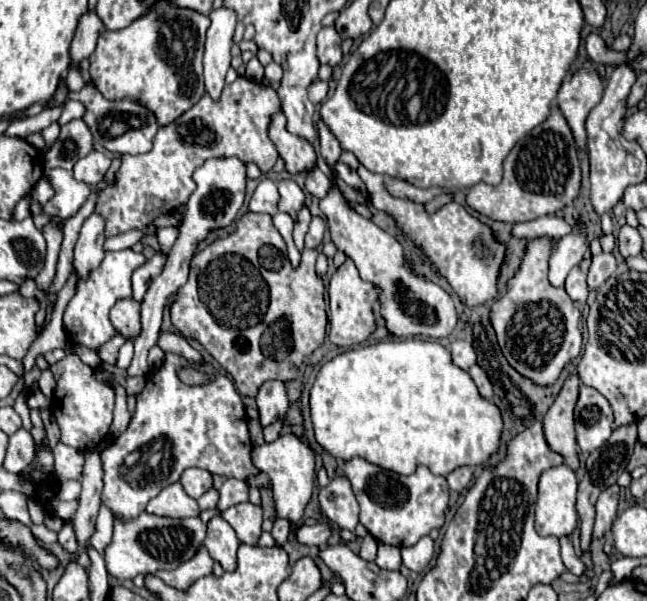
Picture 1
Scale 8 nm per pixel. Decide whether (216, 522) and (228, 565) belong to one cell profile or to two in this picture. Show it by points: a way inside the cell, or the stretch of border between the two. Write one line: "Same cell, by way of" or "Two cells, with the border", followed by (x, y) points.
Same cell, by way of (225, 535), (223, 556)

